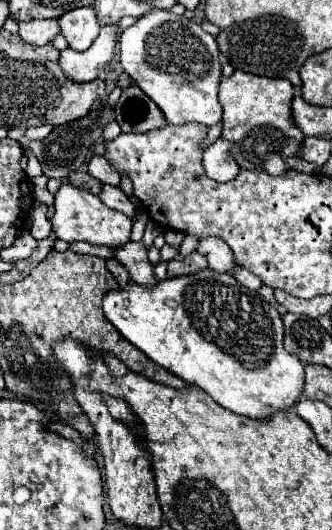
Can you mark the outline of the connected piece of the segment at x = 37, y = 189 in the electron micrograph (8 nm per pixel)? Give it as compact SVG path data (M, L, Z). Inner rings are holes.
M41 175L32 180L32 183L35 185L31 185L31 193L33 197L43 203L45 203L48 207L47 218L50 219L53 215L53 203L54 197L49 193L47 189L47 181L48 178L45 175Z

